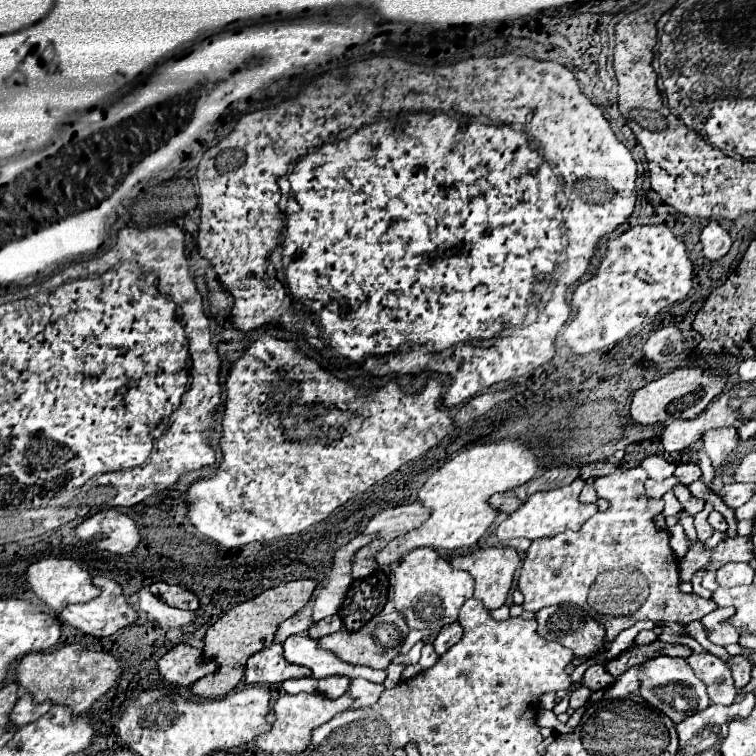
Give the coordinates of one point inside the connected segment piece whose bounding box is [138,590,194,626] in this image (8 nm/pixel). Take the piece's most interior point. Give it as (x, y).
(156, 610)

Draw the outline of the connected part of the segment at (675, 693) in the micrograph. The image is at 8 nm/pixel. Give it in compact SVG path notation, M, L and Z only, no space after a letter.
M658 656L644 664L644 672L640 676L640 696L660 712L664 712L674 724L682 722L682 718L688 718L690 714L696 714L698 710L704 710L710 704L710 698L706 694L706 686L702 680L696 678L694 670L688 666L684 658L670 658L670 656Z

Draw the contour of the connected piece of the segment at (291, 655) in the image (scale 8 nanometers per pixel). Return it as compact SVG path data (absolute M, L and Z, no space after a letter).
M296 634L290 636L284 642L284 658L290 664L306 666L310 668L314 678L330 678L330 676L348 676L350 680L354 678L364 678L370 682L382 684L386 678L384 670L374 670L368 666L354 666L348 662L342 662L338 656L332 652L320 650L316 640L308 638L306 634Z

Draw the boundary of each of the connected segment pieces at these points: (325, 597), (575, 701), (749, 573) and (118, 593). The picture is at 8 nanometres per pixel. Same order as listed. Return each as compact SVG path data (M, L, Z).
M330 566L330 574L326 576L326 584L322 586L322 594L318 594L314 602L312 620L318 622L326 616L336 614L350 584L352 584L350 566Z
M585 686L579 687L577 690L571 693L569 706L571 708L580 708L584 706L590 699L591 693L592 691Z
M728 562L716 570L716 582L722 588L752 584L752 578L754 578L754 570L742 562Z
M104 576L92 578L94 586L102 590L98 598L86 604L72 604L60 612L60 620L90 636L110 636L120 628L132 624L138 614L128 606L122 588Z

